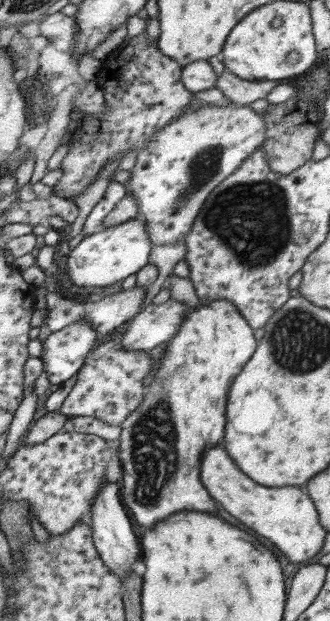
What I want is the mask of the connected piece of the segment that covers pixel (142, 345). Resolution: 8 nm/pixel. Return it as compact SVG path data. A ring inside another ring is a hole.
M171 297L164 303L150 303L146 309L130 320L122 339L126 350L149 352L156 346L170 341L184 321L190 308Z

